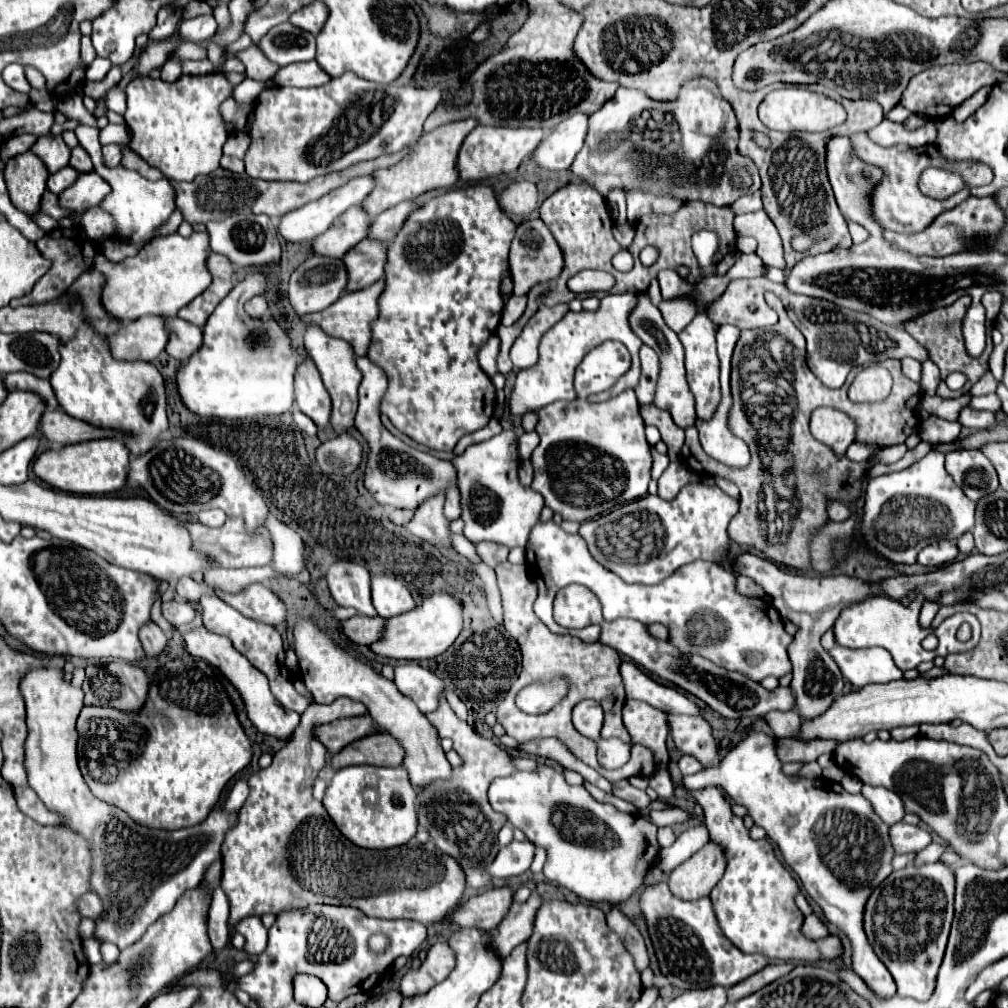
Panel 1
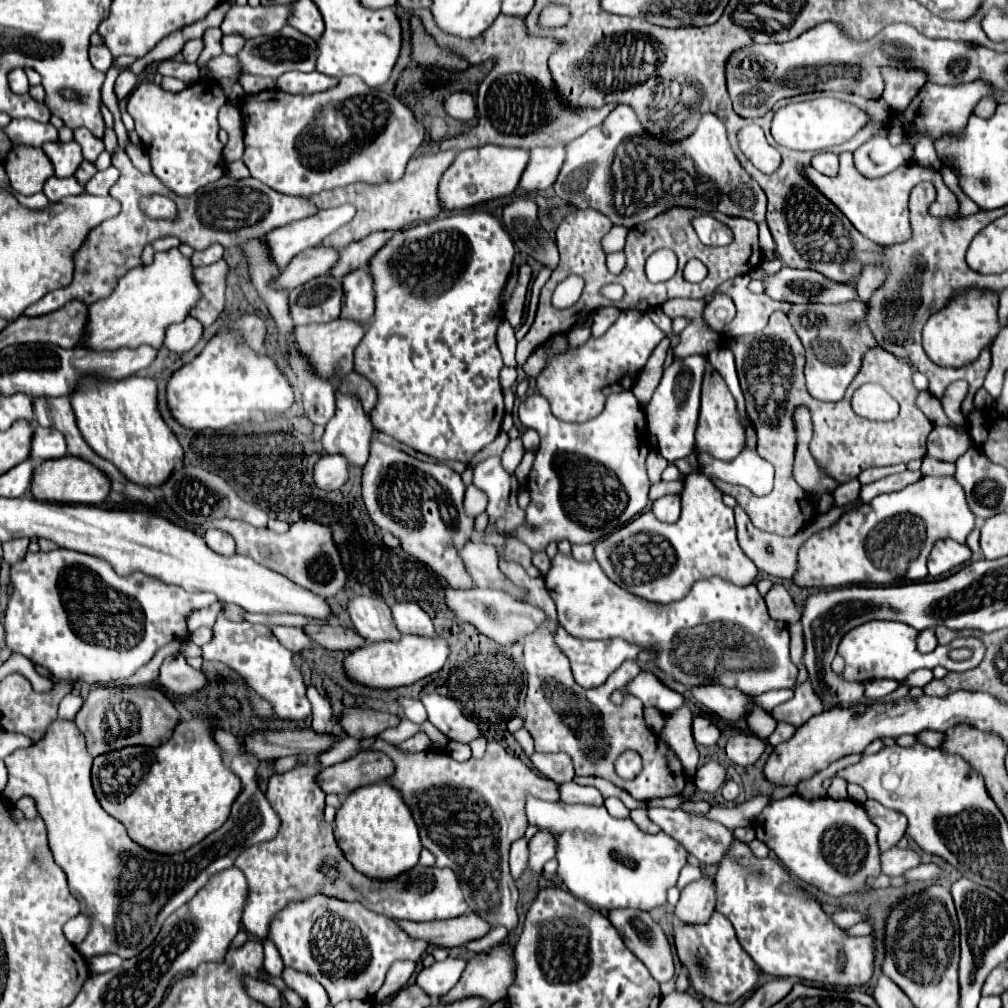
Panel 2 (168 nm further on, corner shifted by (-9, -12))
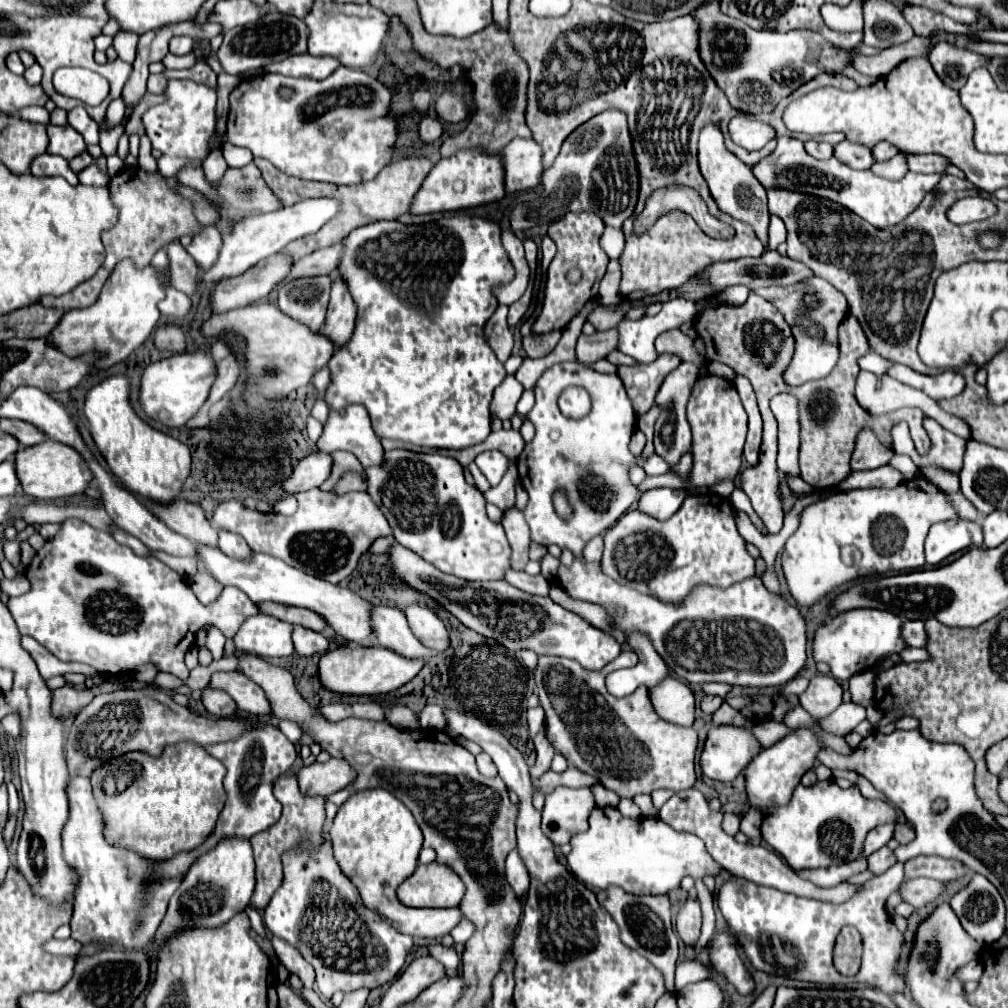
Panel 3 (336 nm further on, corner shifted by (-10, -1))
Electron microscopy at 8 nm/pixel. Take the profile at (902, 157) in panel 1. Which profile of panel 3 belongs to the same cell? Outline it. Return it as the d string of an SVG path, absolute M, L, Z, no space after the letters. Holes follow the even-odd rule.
M788 136L778 138L776 150L764 160L760 160L752 168L752 172L762 182L764 188L786 188L786 190L828 198L852 210L854 214L870 222L874 228L890 228L900 224L900 220L904 220L922 202L926 194L934 192L934 188L942 178L940 174L908 172L902 180L896 180L896 182L884 180L876 176L872 170L854 170L844 162L840 162L838 158L830 158L824 162L816 160L808 156L808 152L804 150L804 142Z

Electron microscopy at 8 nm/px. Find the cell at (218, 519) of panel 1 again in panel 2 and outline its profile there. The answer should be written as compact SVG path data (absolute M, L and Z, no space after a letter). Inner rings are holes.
M215 527L207 529L205 533L205 543L219 555L235 555L235 541L231 539L231 535L227 535L225 531L219 531Z

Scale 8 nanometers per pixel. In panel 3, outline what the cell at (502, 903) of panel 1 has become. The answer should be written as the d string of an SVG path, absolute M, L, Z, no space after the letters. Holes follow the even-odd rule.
M368 788L352 794L338 810L330 828L334 846L334 858L340 870L358 888L364 904L382 918L394 922L392 926L416 938L438 938L446 936L454 926L460 924L460 908L450 910L420 910L402 906L396 898L396 884L412 876L418 864L418 852L422 848L422 832L412 812L388 790Z

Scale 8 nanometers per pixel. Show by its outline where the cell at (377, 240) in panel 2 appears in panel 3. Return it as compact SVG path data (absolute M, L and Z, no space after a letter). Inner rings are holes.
M342 242L336 244L336 246L328 246L328 248L322 248L322 250L316 250L304 258L300 258L290 276L286 280L292 280L292 278L298 278L298 276L320 276L320 274L328 274L328 276L334 276L336 270L338 270L338 262L340 262L340 256L342 256Z

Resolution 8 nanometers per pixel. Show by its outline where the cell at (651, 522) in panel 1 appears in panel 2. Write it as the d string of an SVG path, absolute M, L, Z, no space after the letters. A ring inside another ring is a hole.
M691 473L685 479L685 491L681 497L681 517L675 523L661 523L651 515L651 511L637 515L631 519L625 527L615 531L603 541L595 543L595 559L607 573L607 577L623 587L625 591L643 597L647 601L655 603L673 603L683 599L695 581L709 579L709 577L721 577L733 585L751 585L757 577L755 563L741 551L735 535L735 519L733 509L729 509L721 501L723 493L701 473Z

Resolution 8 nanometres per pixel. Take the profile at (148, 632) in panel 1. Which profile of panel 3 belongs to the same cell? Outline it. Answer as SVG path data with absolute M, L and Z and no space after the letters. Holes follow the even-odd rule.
M240 670L214 672L208 688L226 690L232 696L232 700L238 704L240 710L246 710L252 714L270 714L270 704L266 700L264 690L260 686L256 686Z

